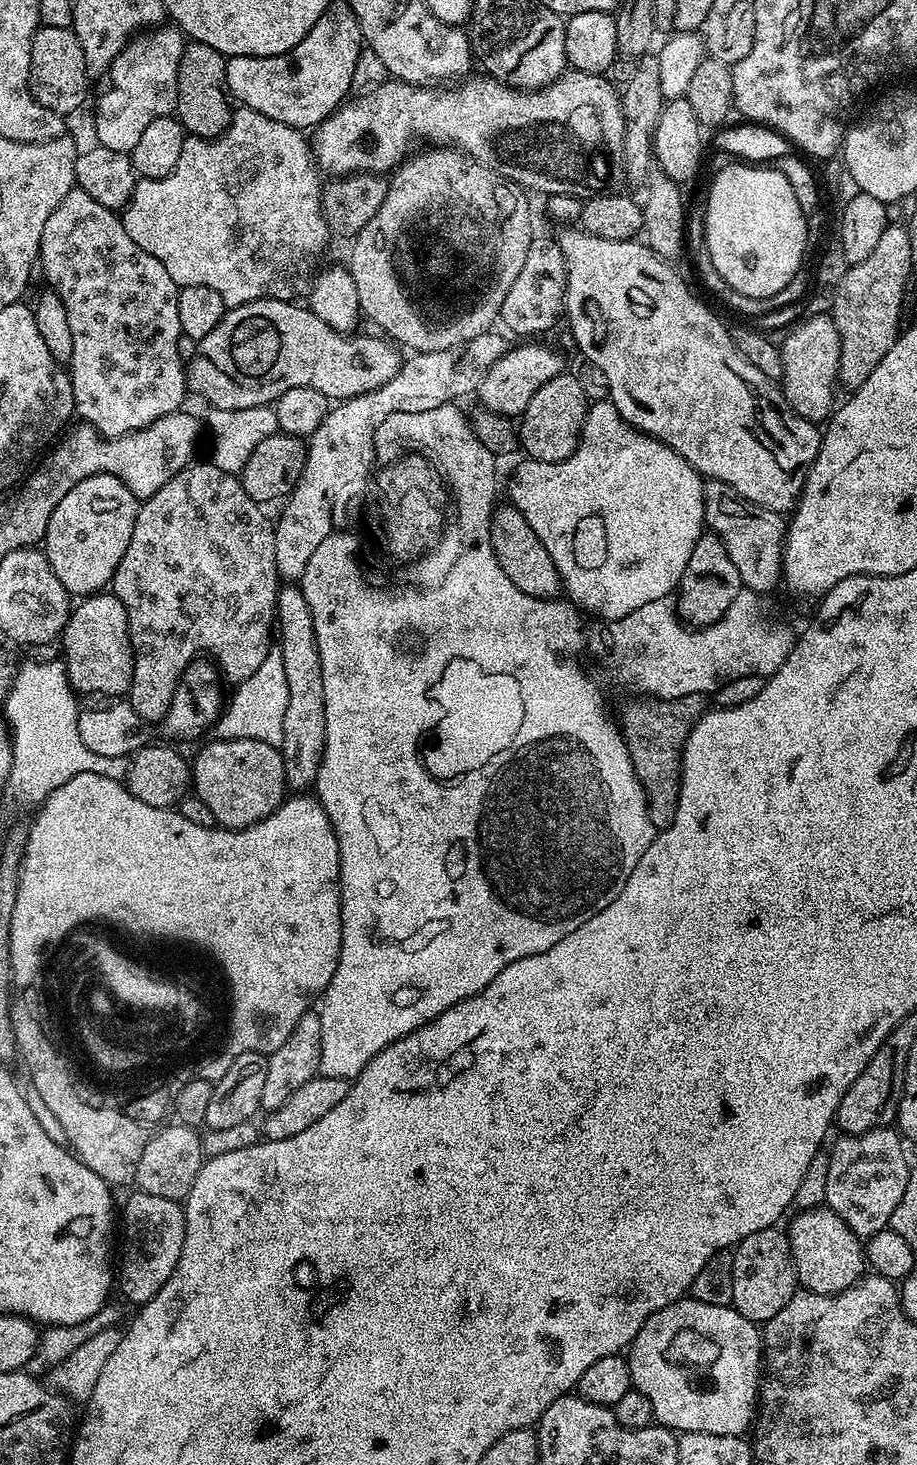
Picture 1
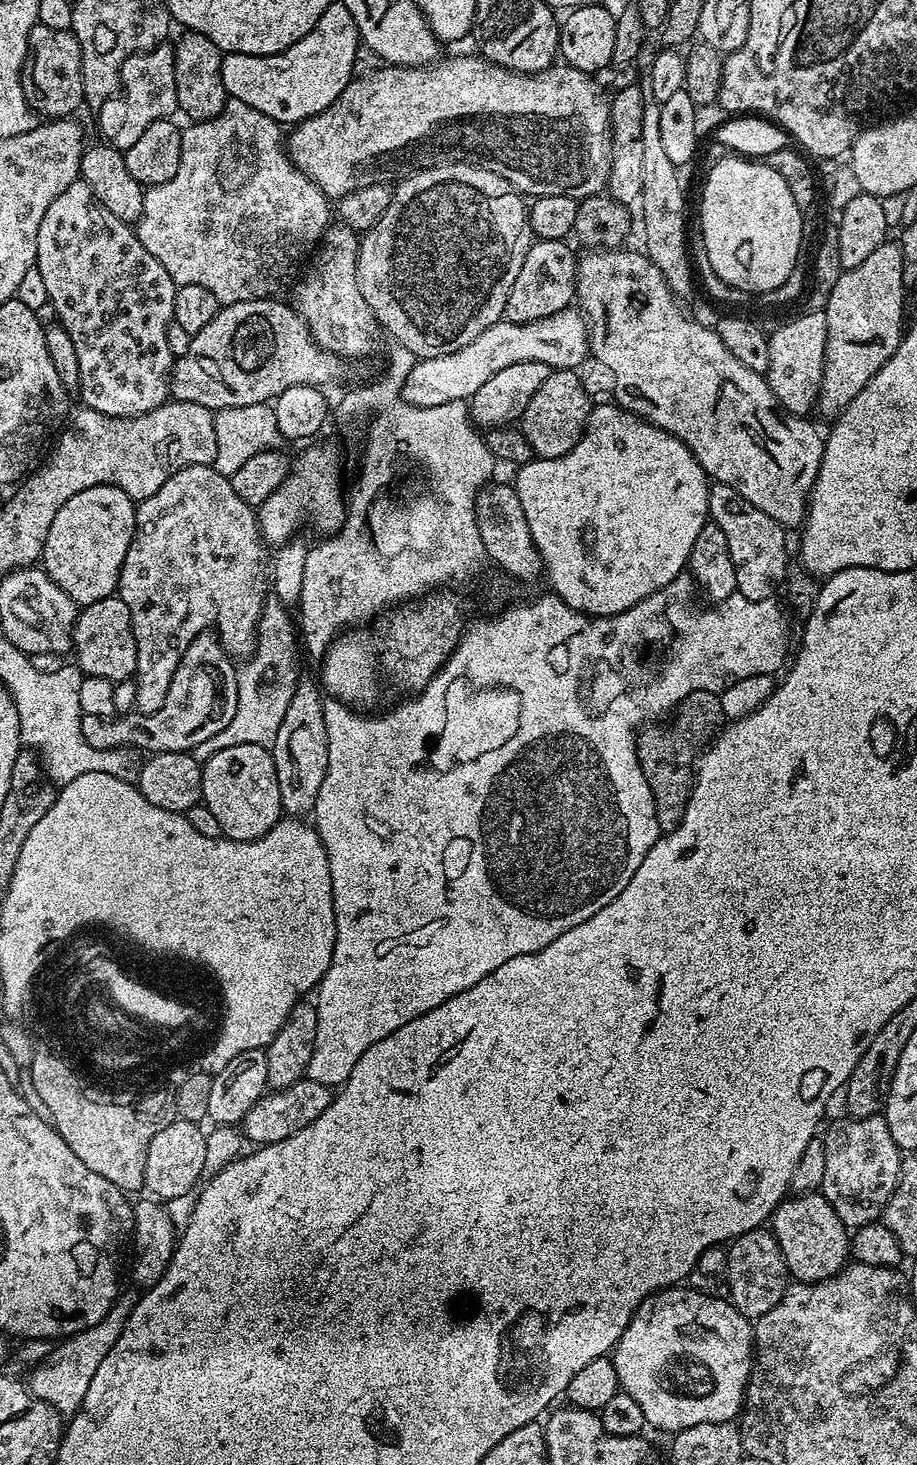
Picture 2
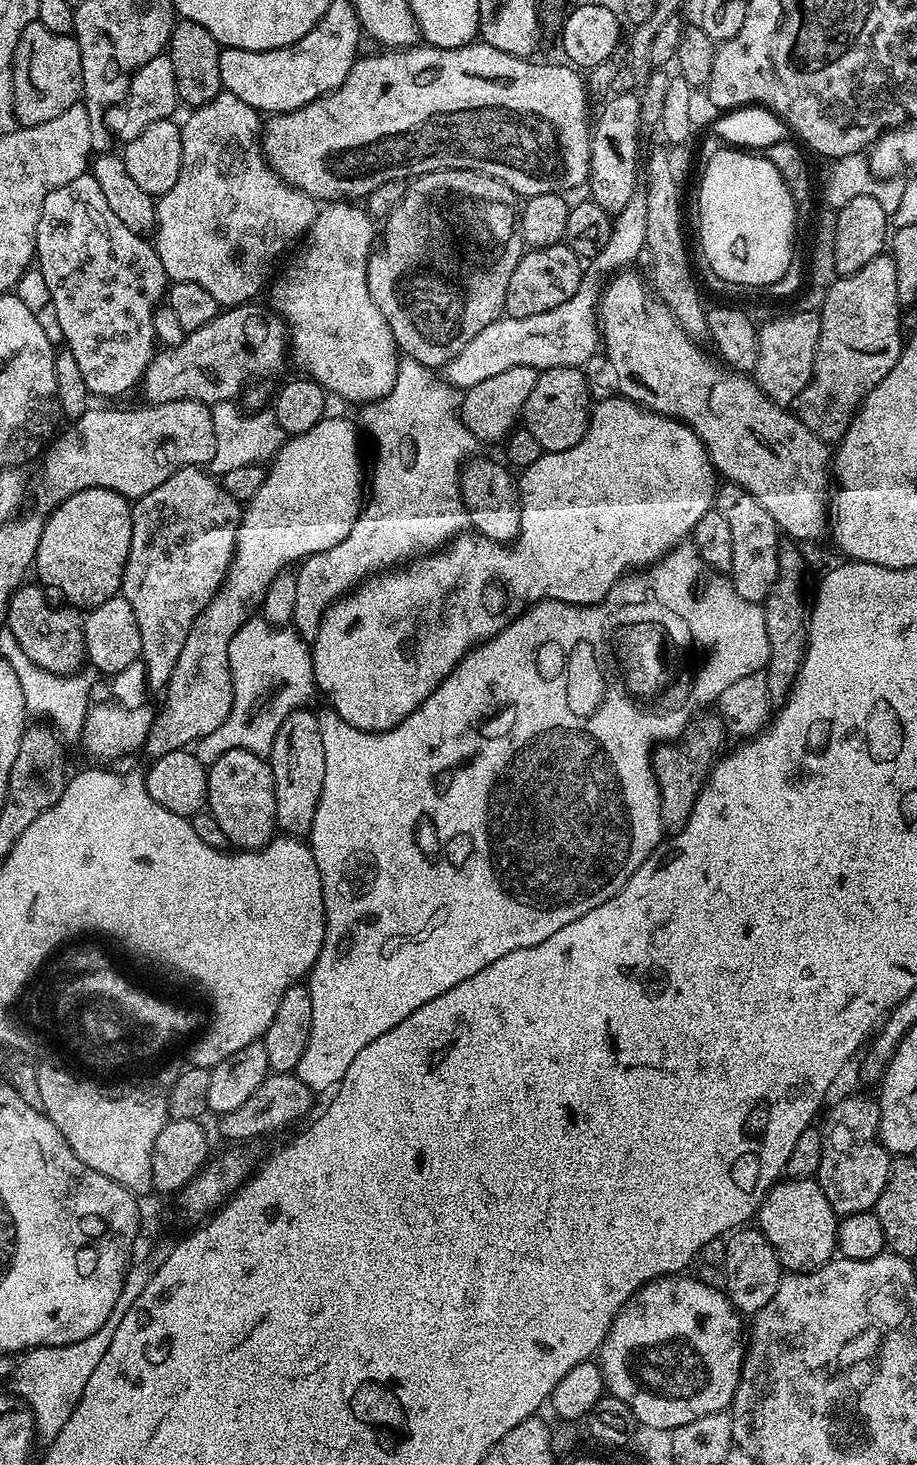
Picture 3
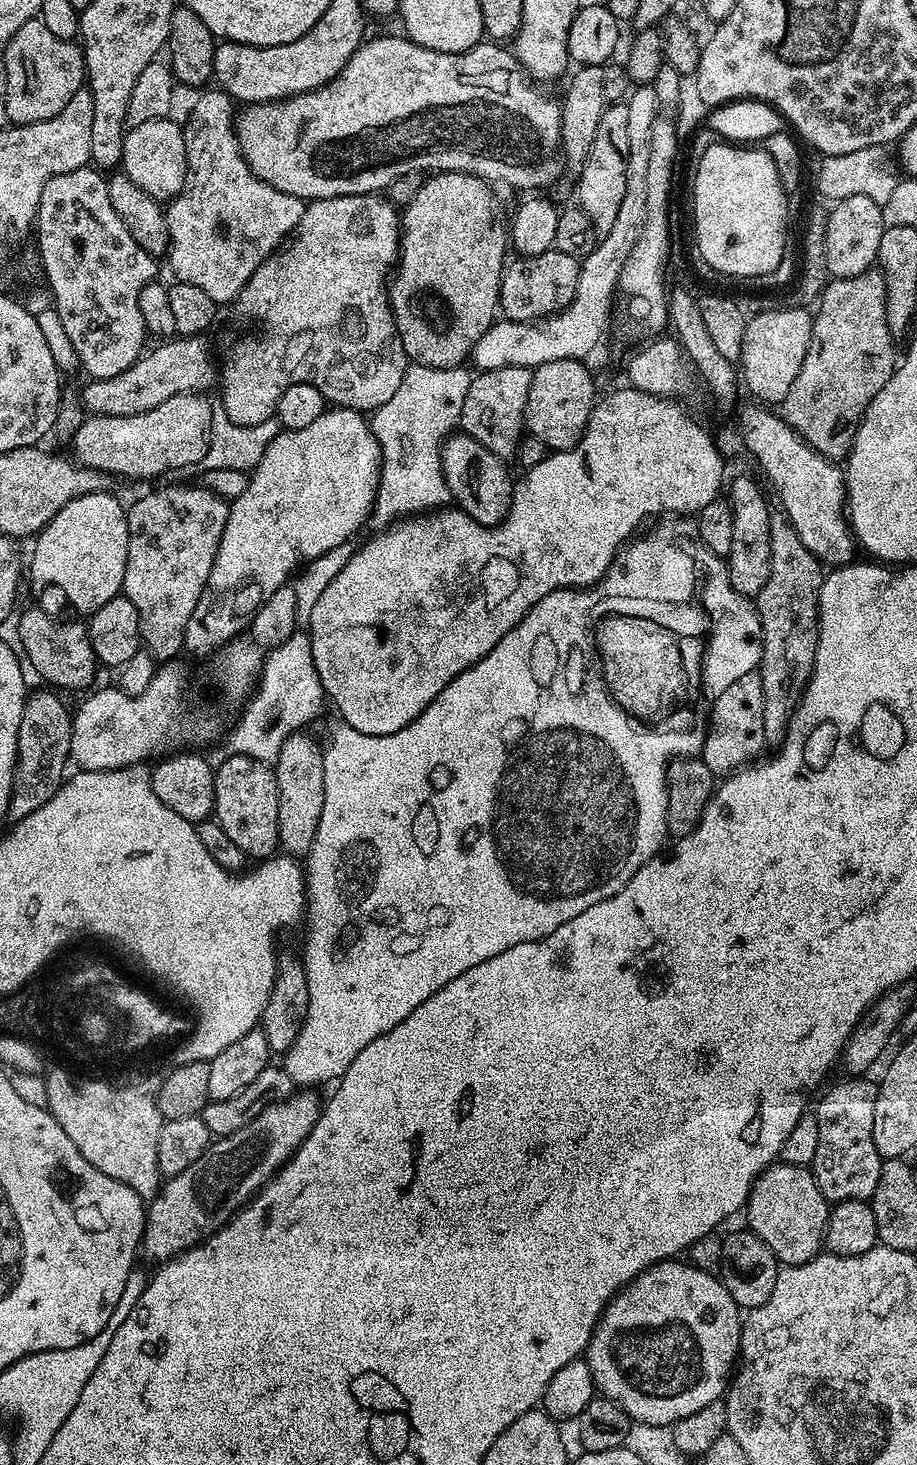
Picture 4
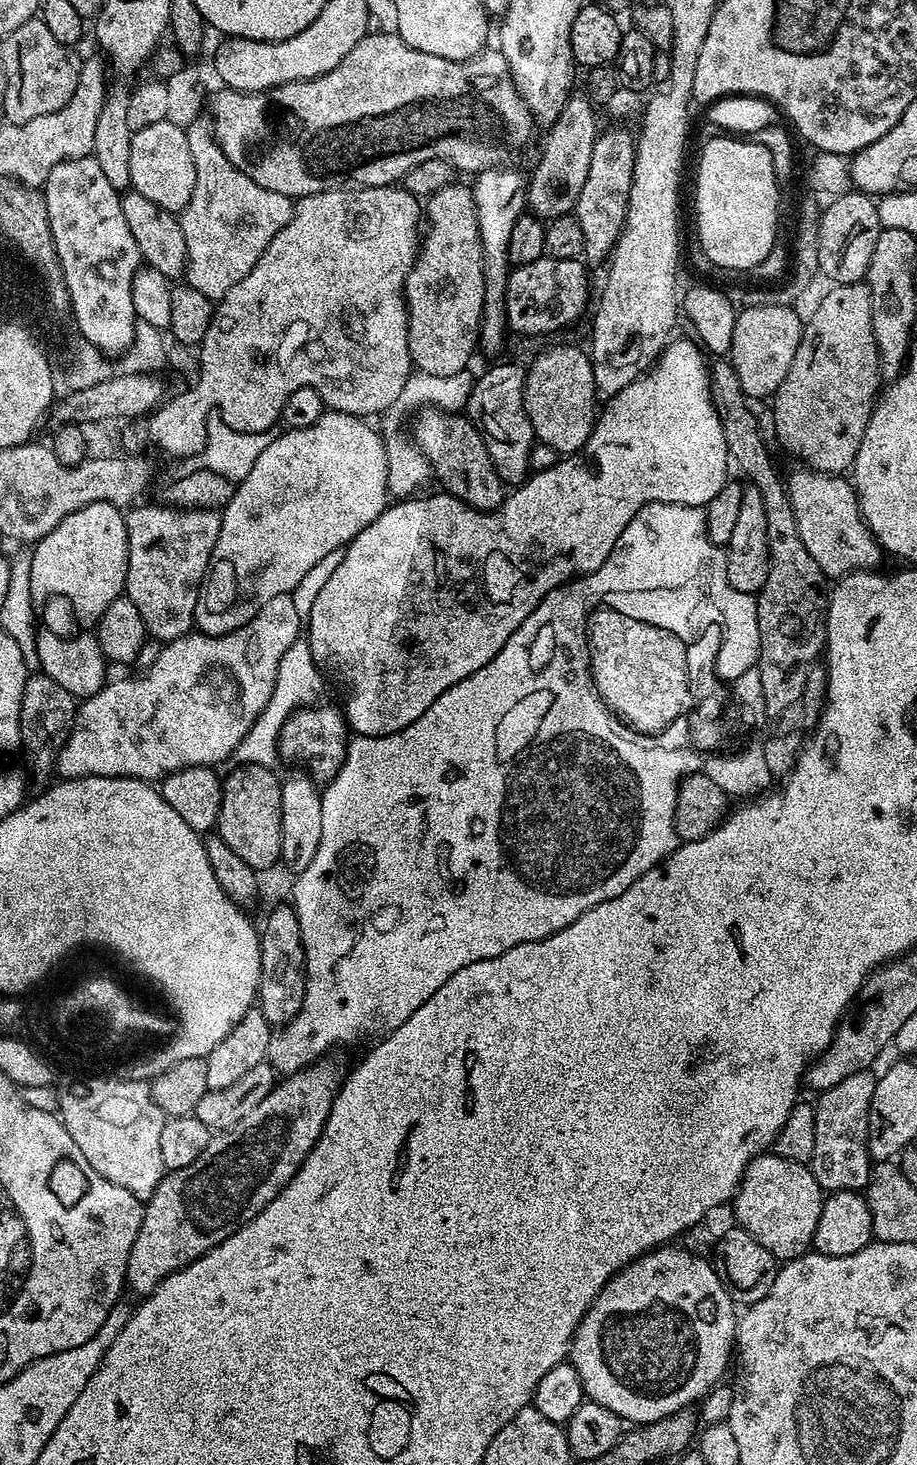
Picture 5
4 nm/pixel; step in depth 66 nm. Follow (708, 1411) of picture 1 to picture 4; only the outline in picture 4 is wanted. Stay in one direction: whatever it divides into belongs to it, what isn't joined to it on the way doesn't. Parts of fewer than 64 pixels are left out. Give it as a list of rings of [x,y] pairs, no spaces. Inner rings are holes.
[[[673,1258],[663,1260],[660,1264],[655,1264],[647,1268],[642,1274],[638,1274],[627,1284],[621,1292],[617,1292],[615,1298],[604,1308],[604,1313],[600,1315],[600,1321],[596,1323],[594,1334],[588,1343],[586,1359],[592,1377],[596,1383],[597,1389],[607,1400],[612,1400],[626,1414],[638,1424],[658,1424],[675,1425],[676,1421],[702,1410],[702,1406],[710,1406],[715,1400],[721,1399],[725,1395],[726,1389],[730,1383],[730,1377],[738,1363],[740,1355],[740,1330],[742,1327],[742,1309],[740,1305],[730,1298],[723,1280],[717,1278],[713,1273],[697,1268],[691,1262],[685,1262],[683,1259]]]

